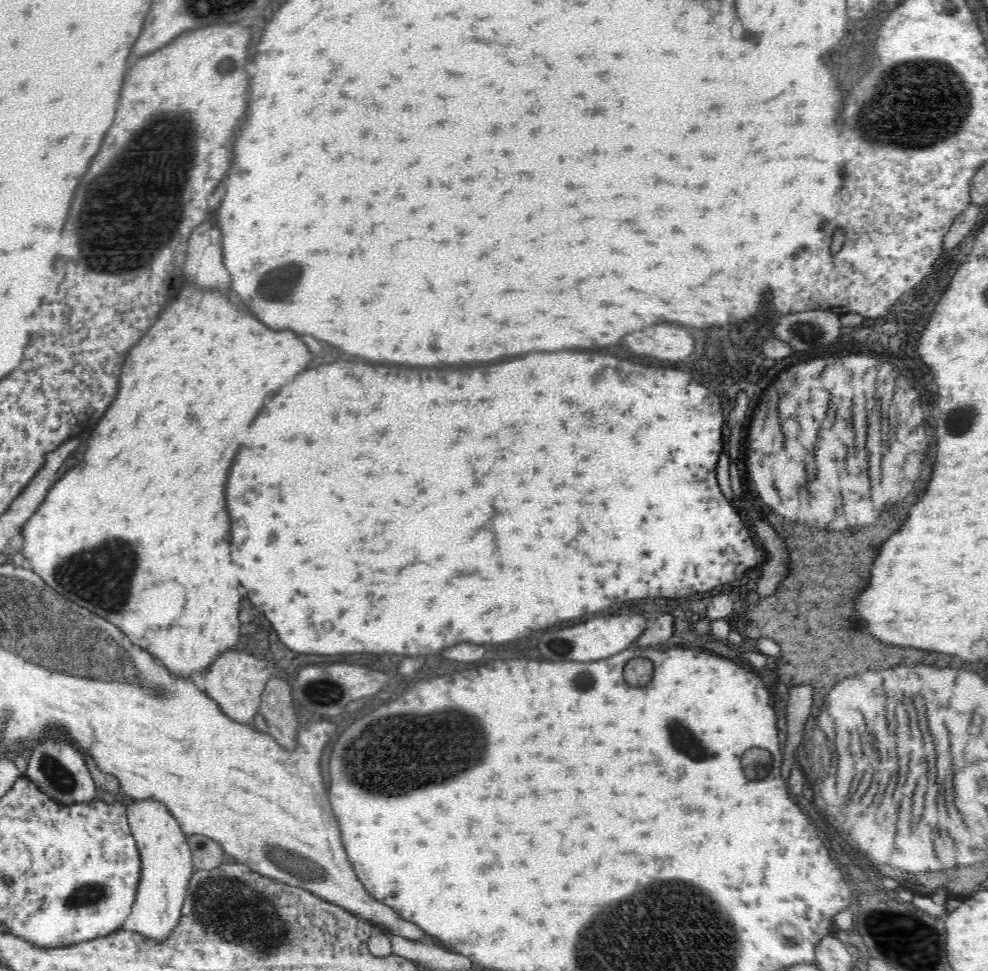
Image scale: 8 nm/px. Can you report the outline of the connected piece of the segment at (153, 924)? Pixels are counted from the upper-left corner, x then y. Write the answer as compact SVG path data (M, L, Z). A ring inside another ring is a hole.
M138 800L127 806L130 830L142 859L142 872L131 916L121 926L161 943L180 924L185 894L195 873L188 836L169 809L158 800Z

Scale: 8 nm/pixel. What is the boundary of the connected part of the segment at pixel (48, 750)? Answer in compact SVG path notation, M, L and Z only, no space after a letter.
M52 737L42 738L31 752L25 776L57 804L72 805L90 802L97 798L97 786L86 766L85 757L78 745L70 738L61 742L56 742Z

